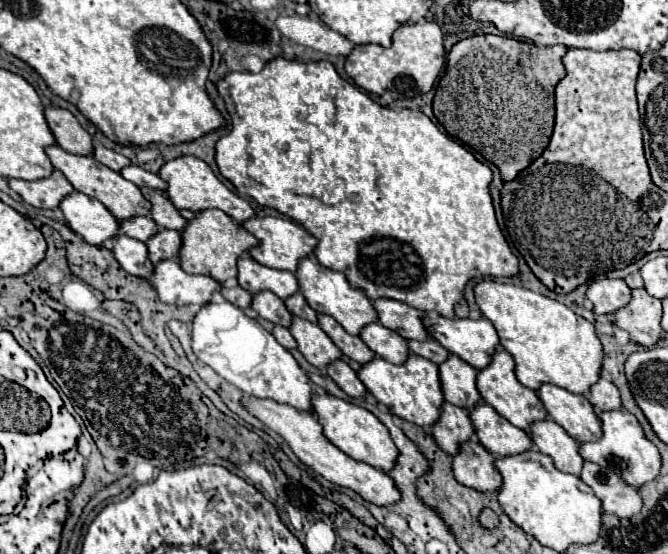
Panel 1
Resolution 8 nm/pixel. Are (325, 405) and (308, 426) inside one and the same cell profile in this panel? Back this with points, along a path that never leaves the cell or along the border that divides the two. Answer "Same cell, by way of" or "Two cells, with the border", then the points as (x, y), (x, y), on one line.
Two cells, with the border (312, 411), (322, 426), (323, 436), (331, 444), (337, 446), (339, 450), (345, 452), (347, 456), (353, 458)

